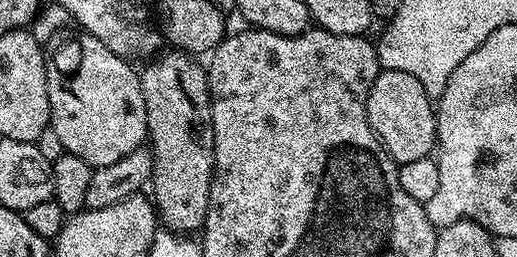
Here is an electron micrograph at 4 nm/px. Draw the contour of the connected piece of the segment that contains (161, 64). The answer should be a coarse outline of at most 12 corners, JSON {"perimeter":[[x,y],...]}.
{"perimeter":[[171,48],[141,70],[161,224],[206,224],[210,84]]}

